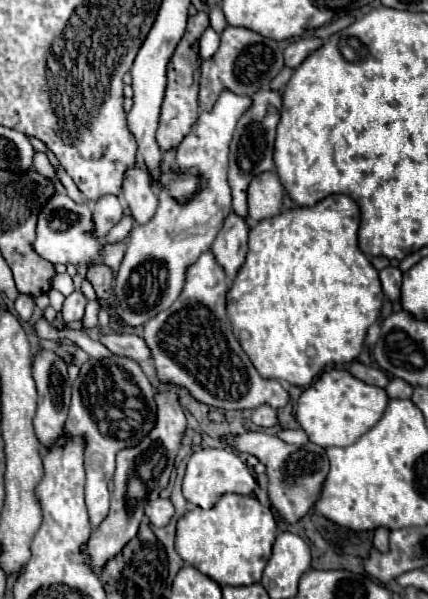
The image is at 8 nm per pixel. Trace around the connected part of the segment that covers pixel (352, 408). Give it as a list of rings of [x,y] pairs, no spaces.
[[[331,369],[321,375],[321,379],[301,393],[297,405],[297,421],[307,433],[309,441],[321,447],[345,447],[353,445],[357,437],[365,435],[381,417],[389,403],[385,389],[367,385],[355,379],[345,369]]]

